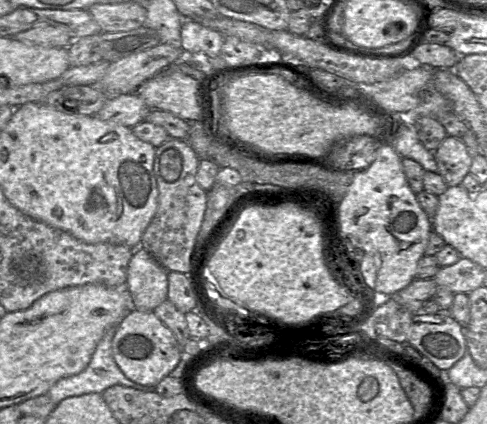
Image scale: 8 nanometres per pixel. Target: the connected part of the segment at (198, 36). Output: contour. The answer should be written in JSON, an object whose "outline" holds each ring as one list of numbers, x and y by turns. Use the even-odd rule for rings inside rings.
{"outline":[[184,19,181,27,180,47,185,55,204,53,215,58,222,52,224,35,218,30,209,28,198,20]]}

